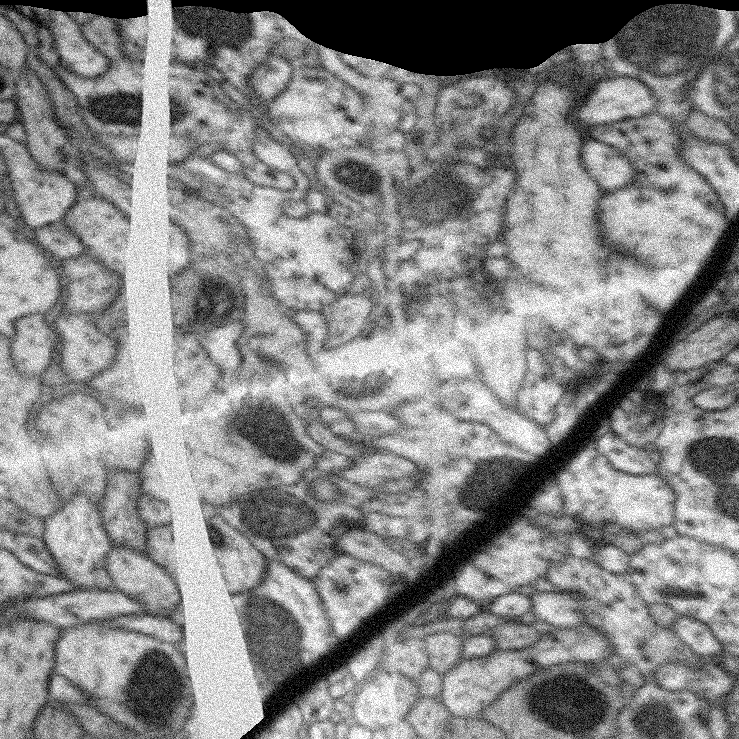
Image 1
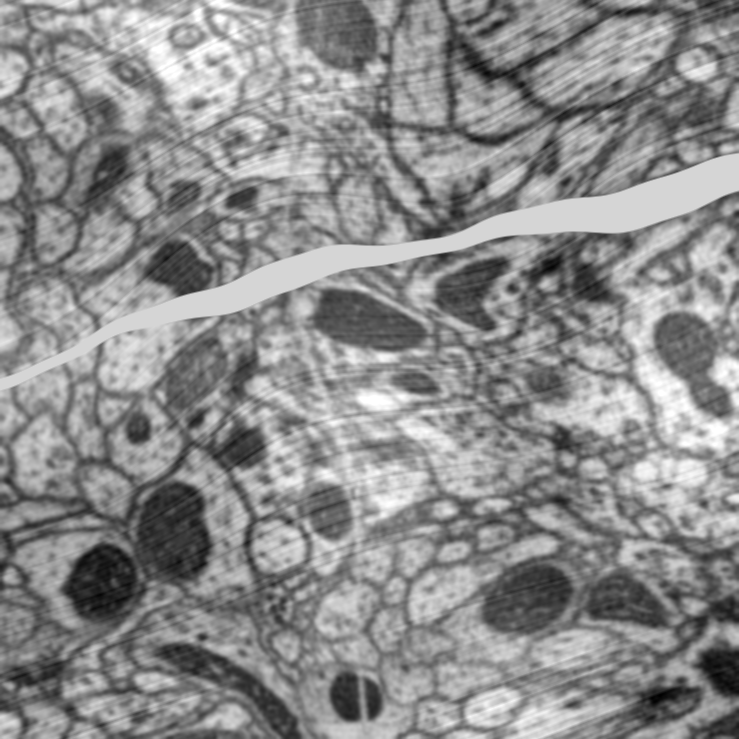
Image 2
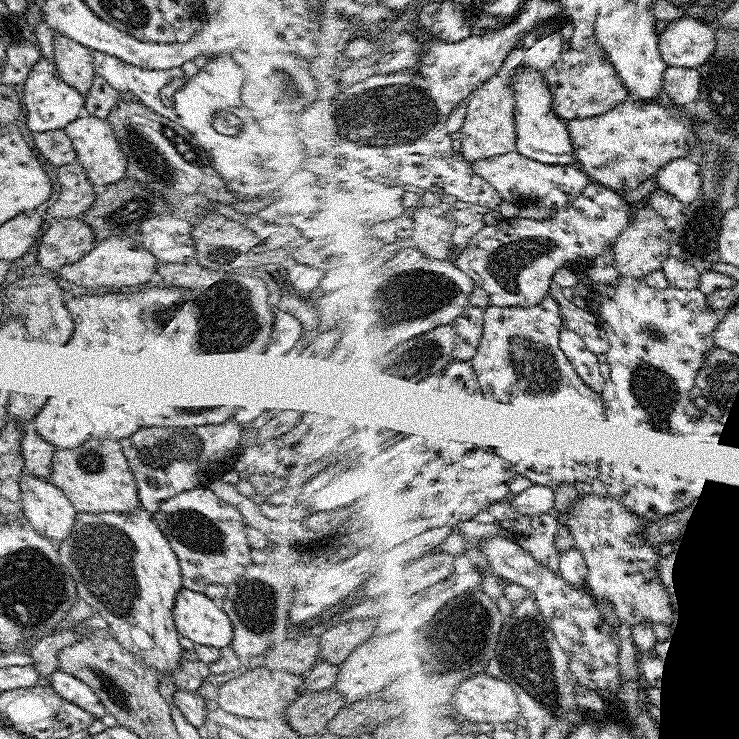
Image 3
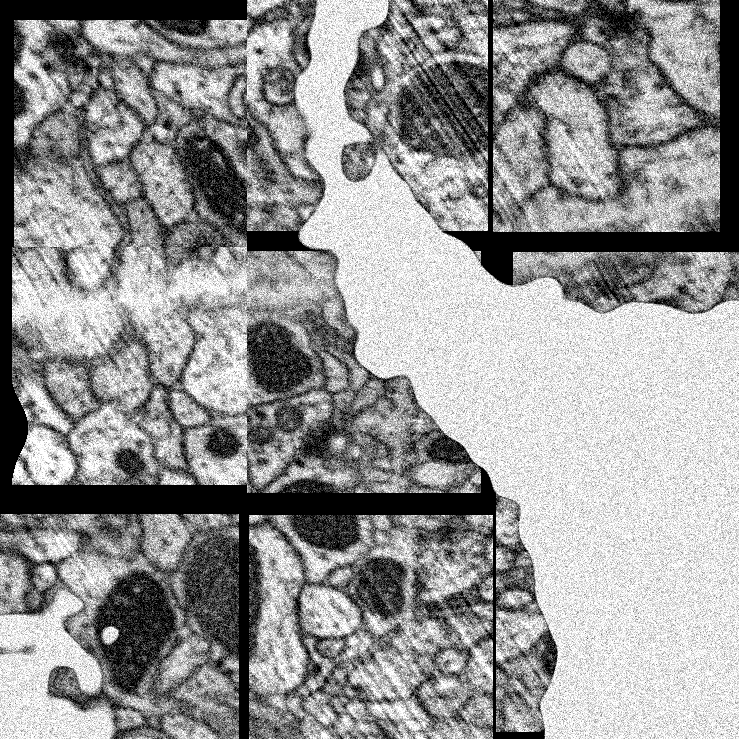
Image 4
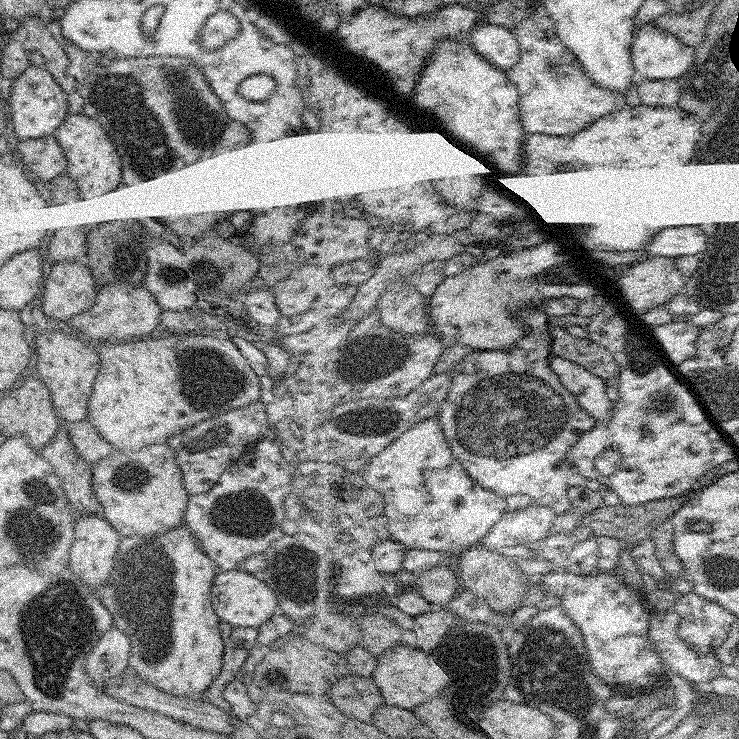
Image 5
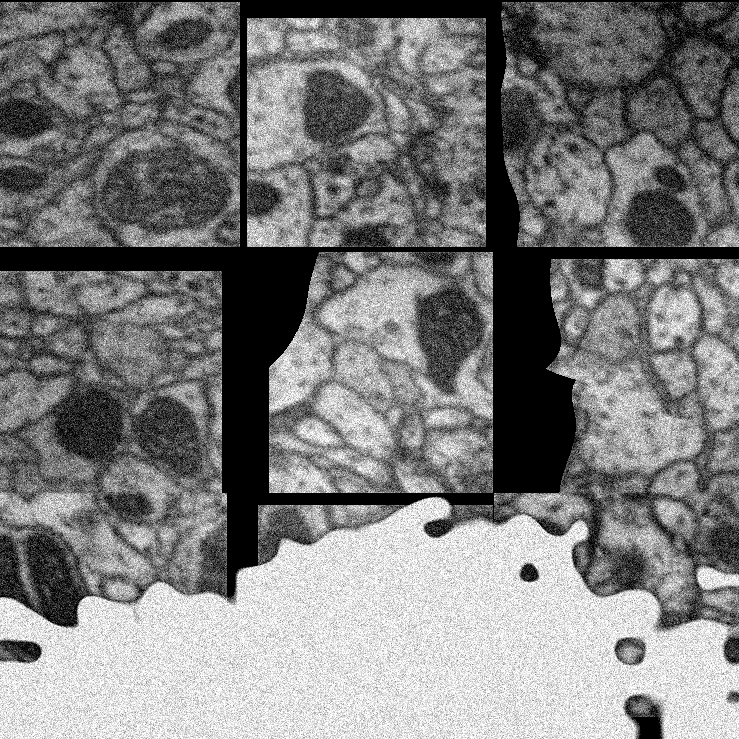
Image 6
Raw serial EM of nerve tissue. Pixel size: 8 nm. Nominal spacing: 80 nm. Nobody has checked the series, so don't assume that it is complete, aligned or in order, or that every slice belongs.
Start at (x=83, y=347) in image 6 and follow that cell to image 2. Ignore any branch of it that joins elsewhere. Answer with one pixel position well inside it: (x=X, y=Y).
(x=494, y=535)

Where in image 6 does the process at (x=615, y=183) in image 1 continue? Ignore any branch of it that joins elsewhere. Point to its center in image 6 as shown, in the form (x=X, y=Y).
(x=680, y=519)

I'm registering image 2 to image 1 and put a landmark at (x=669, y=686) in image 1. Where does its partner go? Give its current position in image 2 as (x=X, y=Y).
(x=627, y=569)

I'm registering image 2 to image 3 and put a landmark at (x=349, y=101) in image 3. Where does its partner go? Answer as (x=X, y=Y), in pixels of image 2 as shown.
(x=308, y=2)

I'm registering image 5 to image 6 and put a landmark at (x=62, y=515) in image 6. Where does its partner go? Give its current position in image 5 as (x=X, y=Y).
(x=192, y=30)

